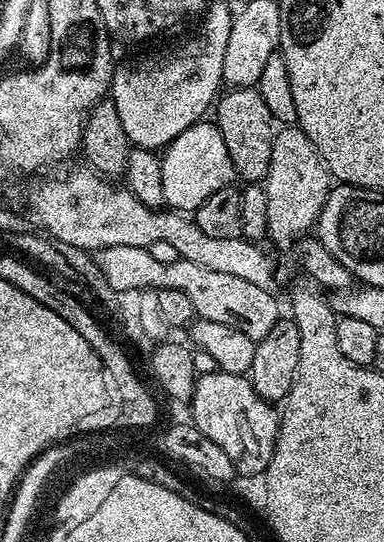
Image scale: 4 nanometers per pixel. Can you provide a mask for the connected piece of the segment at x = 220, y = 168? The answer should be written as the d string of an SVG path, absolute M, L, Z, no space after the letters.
M202 120L191 128L187 128L168 146L164 147L161 158L161 171L163 172L163 192L166 203L178 212L193 212L211 192L219 192L219 188L230 185L234 181L233 165L231 156L227 156L227 144L223 144L223 136L218 132L212 121Z

